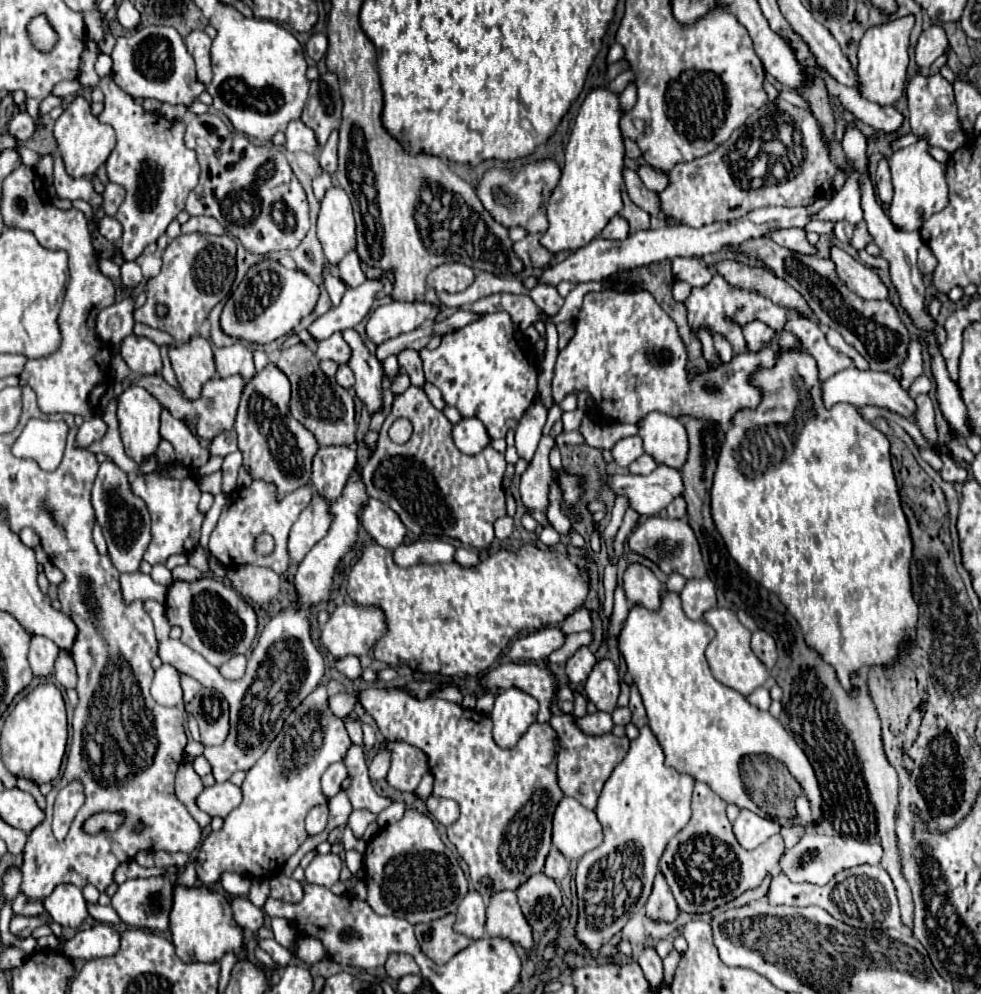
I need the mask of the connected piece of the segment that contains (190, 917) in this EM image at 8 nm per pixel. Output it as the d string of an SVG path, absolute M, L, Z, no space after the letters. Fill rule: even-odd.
M174 888L174 906L170 912L170 932L176 946L176 954L182 962L220 962L226 952L232 952L238 960L246 958L242 928L234 922L230 902L208 888Z

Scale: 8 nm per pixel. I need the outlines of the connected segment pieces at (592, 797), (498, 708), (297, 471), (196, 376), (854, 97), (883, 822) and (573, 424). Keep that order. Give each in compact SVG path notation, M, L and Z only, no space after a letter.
M570 714L552 716L550 726L558 734L558 742L560 742L560 750L558 750L558 786L560 786L560 790L564 792L564 796L572 796L588 810L594 810L604 782L610 778L614 766L618 762L622 762L622 758L628 754L630 740L616 738L612 734L606 734L600 738L586 736L578 730L578 726L574 724L574 718Z
M518 688L502 690L496 696L492 708L494 722L494 742L500 748L514 748L516 742L524 736L528 726L536 722L538 702Z
M270 362L264 370L246 382L236 416L238 450L242 452L242 466L254 480L264 480L276 486L278 498L292 494L298 486L306 486L312 474L312 458L318 452L316 438L290 414L290 382L286 374Z
M194 336L186 344L176 344L168 352L178 388L188 400L200 396L202 386L216 376L212 344L204 336Z
M820 68L820 76L824 78L830 96L836 96L842 102L842 106L846 110L850 110L858 120L862 120L864 124L868 124L874 130L884 132L884 134L892 134L892 132L900 130L904 116L894 106L882 108L882 106L862 98L856 88L848 88L848 86L834 82L834 78L830 78L822 68Z
M682 416L680 422L684 424L686 432L688 432L688 442L690 442L690 452L688 452L688 460L682 466L682 478L684 478L684 500L688 504L688 524L692 526L700 548L702 548L702 556L708 568L708 576L712 578L712 582L716 584L716 590L732 604L736 604L740 610L748 612L758 628L770 632L778 644L778 662L776 666L770 670L772 678L778 682L778 686L782 688L784 696L782 696L782 716L780 722L782 726L792 732L794 740L798 742L798 746L802 746L804 754L808 756L820 790L822 790L822 818L820 822L812 824L812 830L818 834L826 834L826 836L852 836L856 840L876 840L880 842L880 846L884 848L884 856L880 860L880 866L890 874L894 886L896 886L896 894L898 894L898 902L900 902L900 912L902 912L902 922L912 928L912 898L910 898L910 888L902 876L902 866L900 866L900 858L898 858L898 846L896 846L896 818L894 814L898 812L898 774L896 770L890 766L890 762L886 760L884 754L884 746L882 746L882 728L880 728L880 718L876 712L876 706L870 698L868 692L868 684L864 680L864 676L858 672L854 674L852 680L852 688L856 694L846 692L840 682L838 676L834 674L834 668L830 664L826 664L822 660L822 656L806 646L804 642L804 634L796 622L794 616L788 614L786 606L778 600L776 594L768 592L764 586L760 586L758 582L754 582L728 554L714 522L712 522L712 514L710 514L710 488L712 488L712 476L716 470L716 458L720 454L720 446L724 442L724 430L718 426L718 422L710 422L710 420L698 420L692 416Z
M574 410L574 412L566 412L562 416L562 422L564 422L564 432L570 432L570 430L576 430L580 426L580 420L584 416L584 410Z

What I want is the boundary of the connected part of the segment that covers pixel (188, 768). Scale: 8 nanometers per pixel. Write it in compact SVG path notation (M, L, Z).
M184 762L184 764L180 766L178 774L176 774L176 796L178 796L178 800L186 806L186 810L192 814L192 818L194 818L202 828L206 828L212 818L196 806L196 798L198 798L198 794L200 794L202 790L204 790L202 778L194 772L192 762Z

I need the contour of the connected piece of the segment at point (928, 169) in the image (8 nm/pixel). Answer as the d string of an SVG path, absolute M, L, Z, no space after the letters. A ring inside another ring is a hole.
M918 140L916 144L896 150L892 154L890 162L890 170L892 170L892 184L894 184L894 196L888 208L890 220L896 228L912 232L912 230L920 230L922 222L926 218L930 218L930 214L942 210L948 202L948 186L946 186L946 166L936 162L930 154L928 154L930 144L926 140Z

